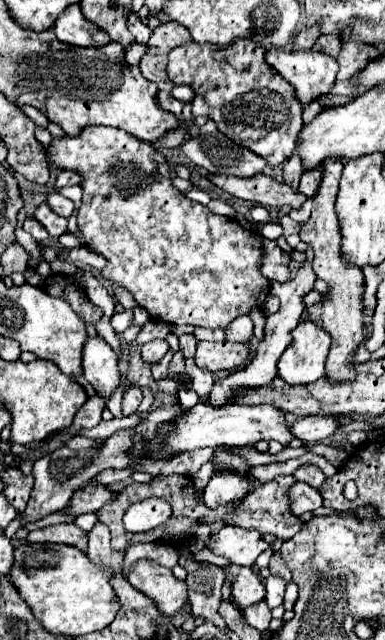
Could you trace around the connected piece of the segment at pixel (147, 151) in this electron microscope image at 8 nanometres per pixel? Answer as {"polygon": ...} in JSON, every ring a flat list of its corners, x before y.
{"polygon":[[86,127,78,137,52,139,50,161,60,169,84,175,84,195,78,209,78,229,82,233,82,241,88,249,108,259,108,265,102,269,102,277,126,287,152,319,168,321,170,325,224,329,236,317,262,309,266,297,270,295,270,281,260,271,264,257,262,235,256,231,252,233,238,221,214,215,208,207,186,199,172,185,172,169,164,155,150,143,120,129]]}

